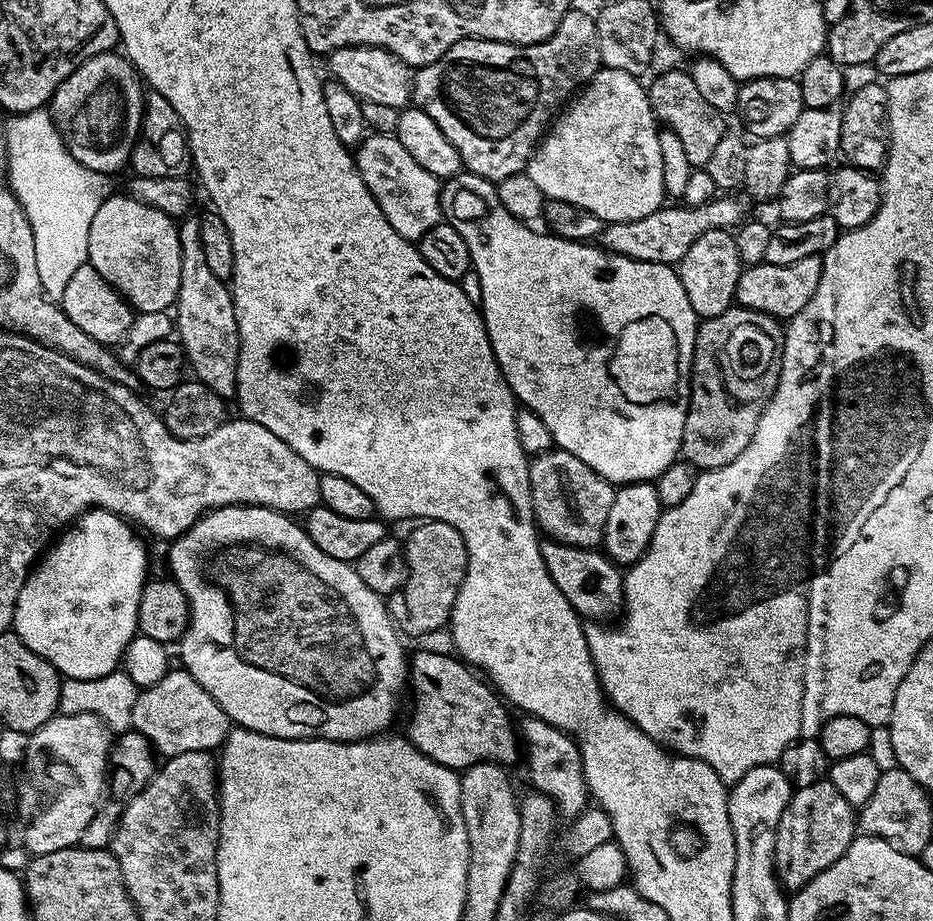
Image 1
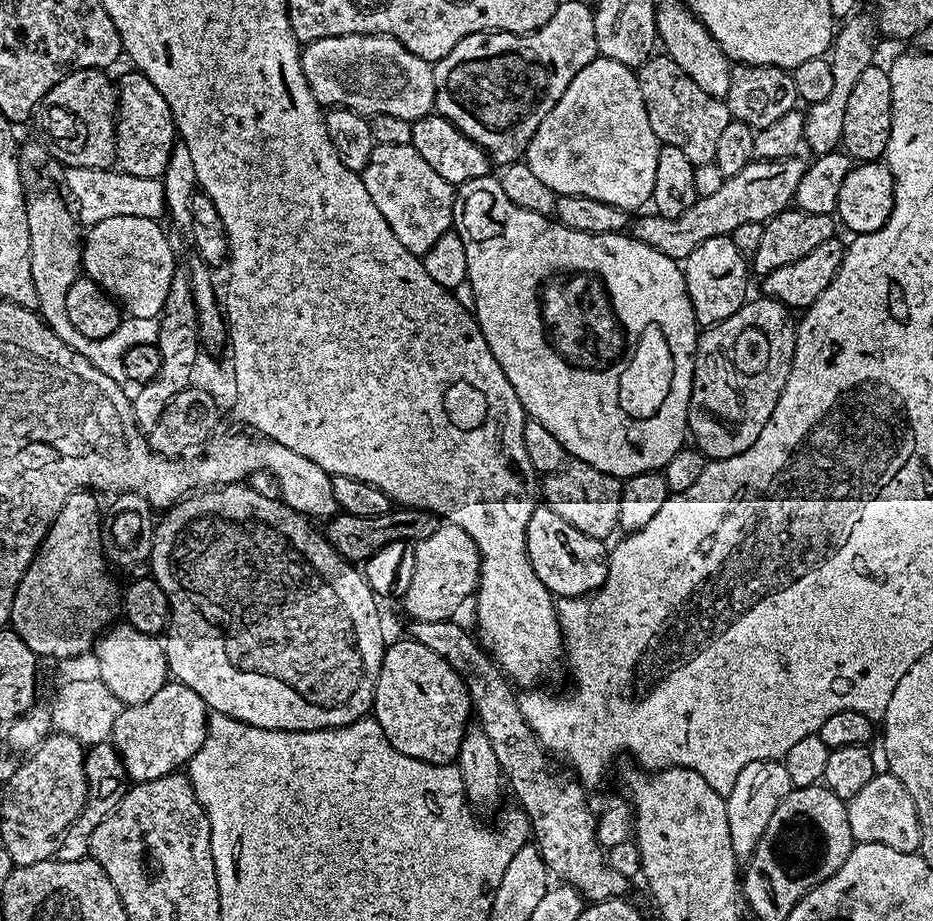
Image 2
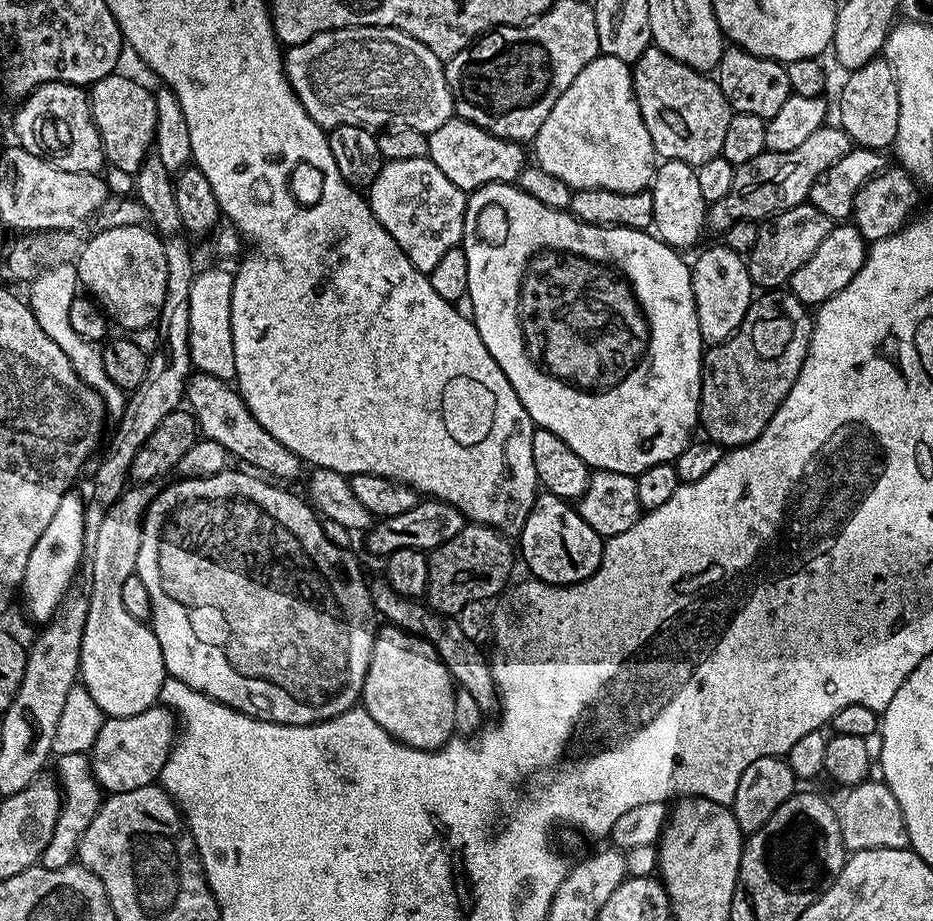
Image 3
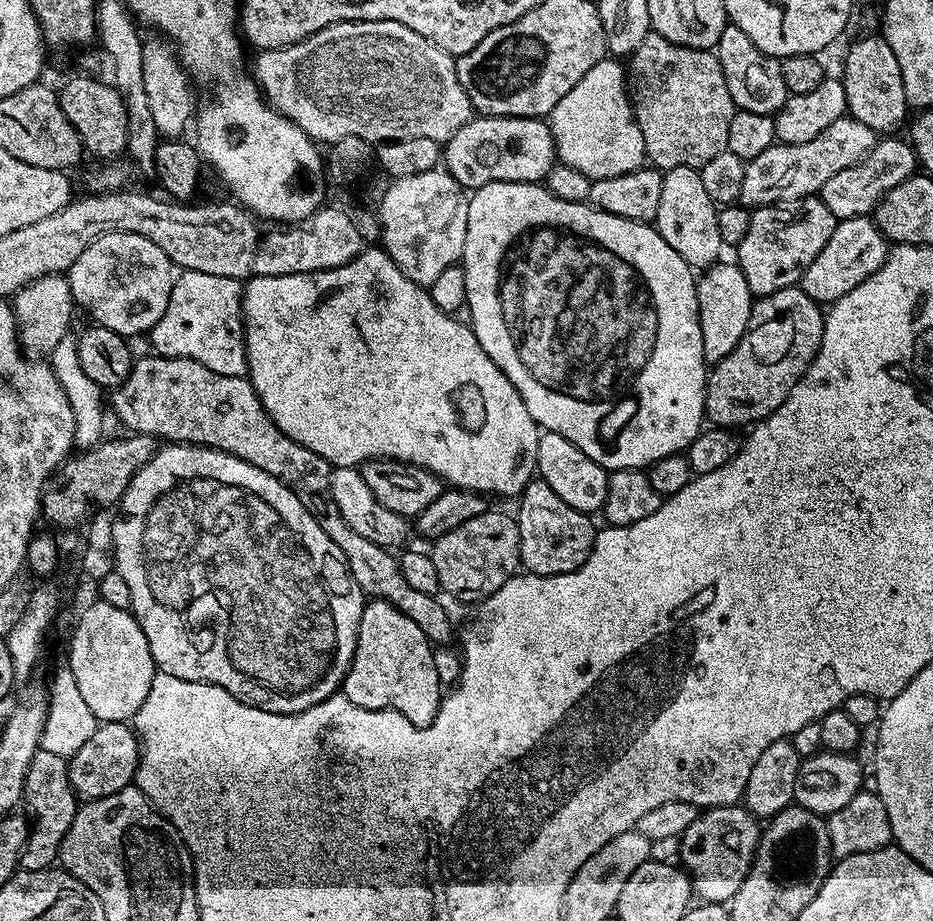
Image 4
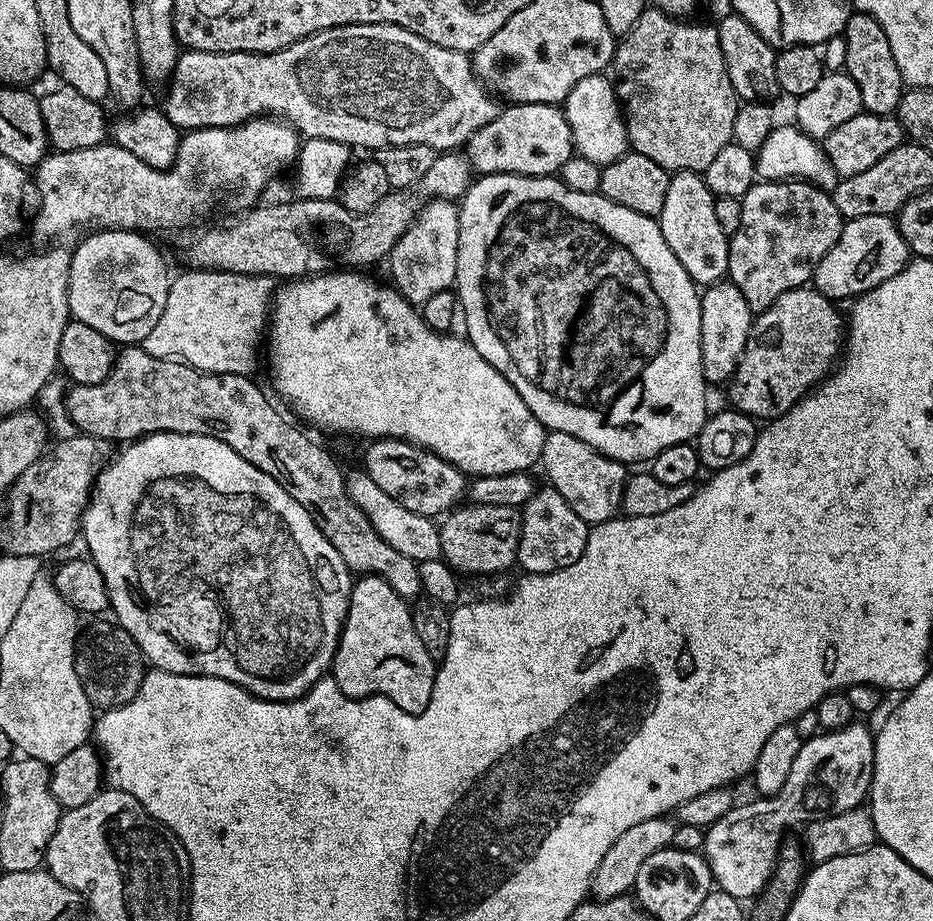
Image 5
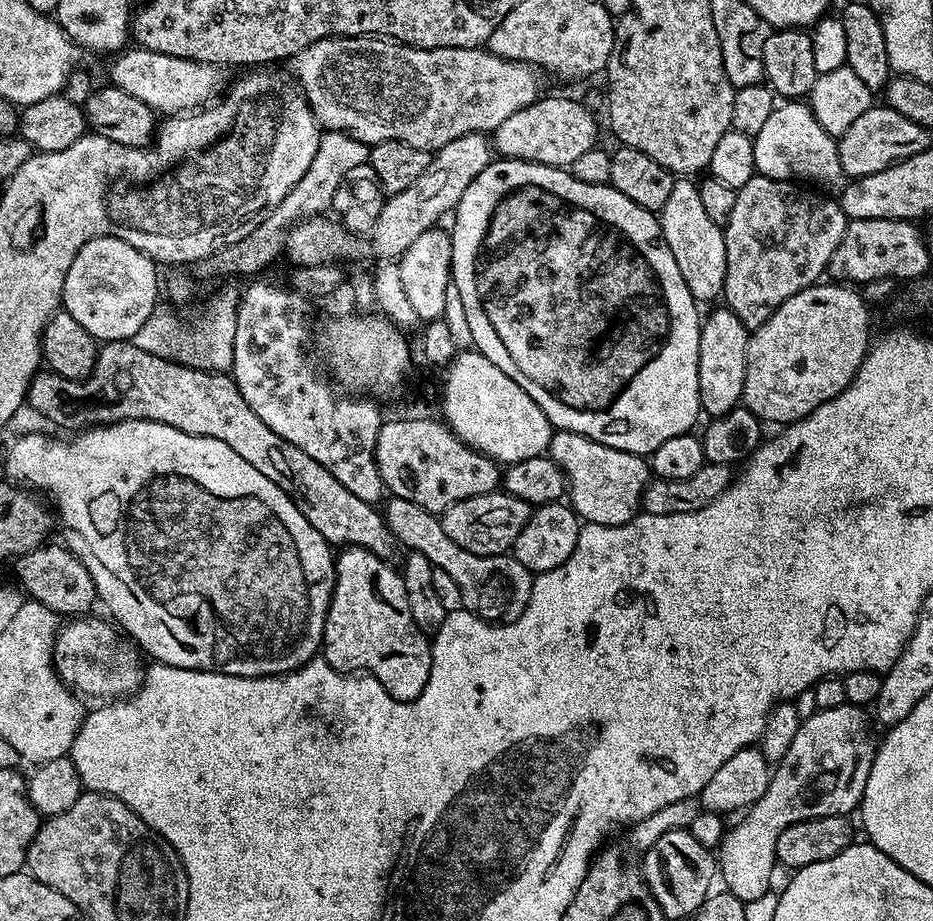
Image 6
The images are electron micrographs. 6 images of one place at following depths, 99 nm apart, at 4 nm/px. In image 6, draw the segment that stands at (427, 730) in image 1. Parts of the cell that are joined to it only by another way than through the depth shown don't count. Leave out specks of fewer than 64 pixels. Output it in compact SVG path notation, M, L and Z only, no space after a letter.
M345 547L335 557L336 585L324 627L322 659L334 670L373 676L396 700L416 700L430 678L432 645L410 618L403 575L365 548Z

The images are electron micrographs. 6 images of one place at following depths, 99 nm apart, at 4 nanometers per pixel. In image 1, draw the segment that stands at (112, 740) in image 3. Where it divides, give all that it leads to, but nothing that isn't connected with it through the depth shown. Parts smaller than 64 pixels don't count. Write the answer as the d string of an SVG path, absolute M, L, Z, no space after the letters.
M170 670L154 686L143 689L134 702L132 728L152 743L161 757L216 750L228 739L228 715L188 672Z

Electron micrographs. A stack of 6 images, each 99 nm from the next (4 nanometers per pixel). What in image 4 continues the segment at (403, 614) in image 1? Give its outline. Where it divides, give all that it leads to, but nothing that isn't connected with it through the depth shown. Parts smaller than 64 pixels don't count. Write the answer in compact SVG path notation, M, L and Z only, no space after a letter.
M489 510L462 522L450 534L431 541L430 555L438 570L440 592L449 592L456 600L485 600L498 586L506 586L511 576L521 571L520 535L515 515Z

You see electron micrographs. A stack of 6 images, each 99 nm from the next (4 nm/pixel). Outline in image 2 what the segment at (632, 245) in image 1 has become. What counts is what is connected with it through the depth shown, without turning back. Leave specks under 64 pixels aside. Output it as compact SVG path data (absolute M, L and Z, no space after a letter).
M799 155L789 156L787 160L753 159L752 163L738 170L738 174L727 177L722 190L699 197L696 204L678 214L678 218L649 214L631 225L631 235L646 246L666 254L671 260L682 262L690 250L702 246L706 238L731 236L738 226L742 226L742 222L763 224L789 207L795 201L798 182L802 182L806 167L805 161L800 159Z

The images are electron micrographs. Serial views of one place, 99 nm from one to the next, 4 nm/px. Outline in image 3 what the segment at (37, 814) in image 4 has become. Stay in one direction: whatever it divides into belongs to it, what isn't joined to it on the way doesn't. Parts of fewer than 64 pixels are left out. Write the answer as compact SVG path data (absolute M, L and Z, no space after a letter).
M85 753L62 754L55 757L54 764L55 762L54 776L62 793L62 803L57 824L54 826L53 837L50 838L49 845L39 858L39 863L50 870L65 868L77 859L76 847L80 841L80 835L86 830L86 826L90 826L94 814L102 803L100 783L94 778L91 759Z

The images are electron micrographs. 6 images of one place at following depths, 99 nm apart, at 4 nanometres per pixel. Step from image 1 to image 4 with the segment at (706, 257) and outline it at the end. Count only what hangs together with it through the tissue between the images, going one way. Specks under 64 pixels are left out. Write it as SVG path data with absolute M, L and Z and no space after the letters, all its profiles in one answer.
M717 262L703 269L696 281L696 297L698 298L698 314L702 330L702 346L704 358L709 365L716 364L742 338L752 317L754 297L750 286L746 286L746 274L742 274L739 264L735 262Z

